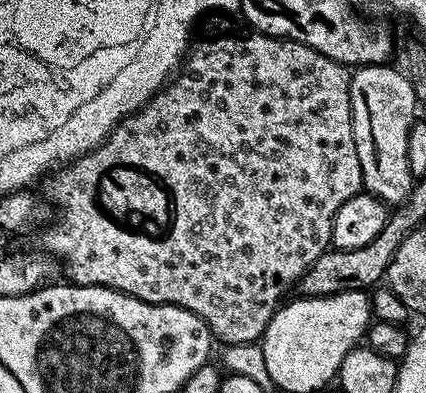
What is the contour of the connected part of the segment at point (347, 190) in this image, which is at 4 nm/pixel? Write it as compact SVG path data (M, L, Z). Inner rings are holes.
M254 30L248 33L248 36L215 36L212 40L201 41L199 45L196 43L188 51L178 75L164 84L148 104L125 117L92 152L77 156L52 171L49 176L51 181L41 190L48 205L59 211L59 217L56 220L54 217L42 229L42 251L48 257L51 255L63 260L67 267L66 279L70 283L115 288L150 304L181 306L197 314L197 318L201 318L201 322L205 322L211 331L212 337L218 343L220 340L223 346L256 343L262 337L273 314L284 303L283 295L294 284L296 287L313 262L317 262L317 258L332 247L331 231L337 210L341 210L349 198L364 191L361 161L354 144L351 120L352 73L333 58L301 42L281 40Z

